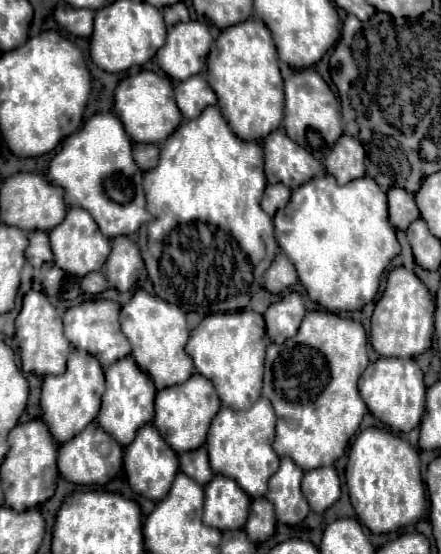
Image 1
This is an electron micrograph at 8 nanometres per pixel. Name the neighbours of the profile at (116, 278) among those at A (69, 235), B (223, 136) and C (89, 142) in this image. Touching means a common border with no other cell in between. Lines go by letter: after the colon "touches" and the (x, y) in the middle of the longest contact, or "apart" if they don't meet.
A: touches (108, 255)
B: touches (140, 255)
C: touches (122, 235)

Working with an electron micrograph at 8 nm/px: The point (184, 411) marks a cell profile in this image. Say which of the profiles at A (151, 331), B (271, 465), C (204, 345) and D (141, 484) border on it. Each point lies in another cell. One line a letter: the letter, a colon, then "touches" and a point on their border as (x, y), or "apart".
A: touches (175, 384)
B: touches (209, 426)
C: touches (213, 385)
D: touches (163, 439)

